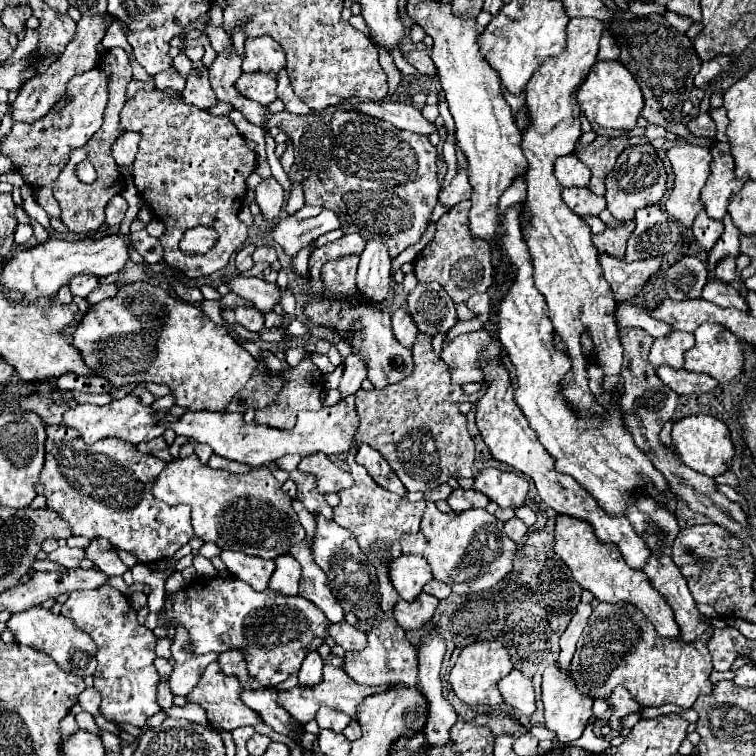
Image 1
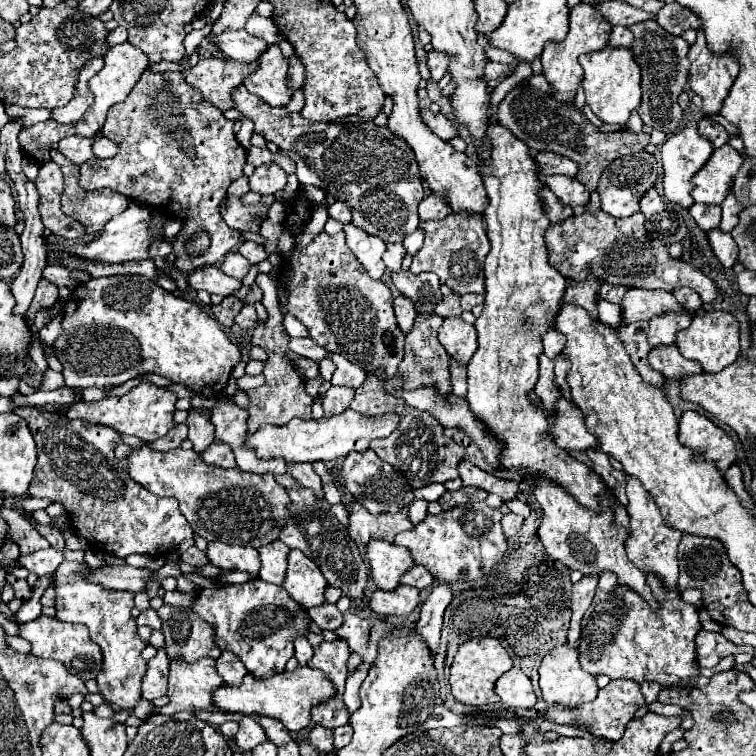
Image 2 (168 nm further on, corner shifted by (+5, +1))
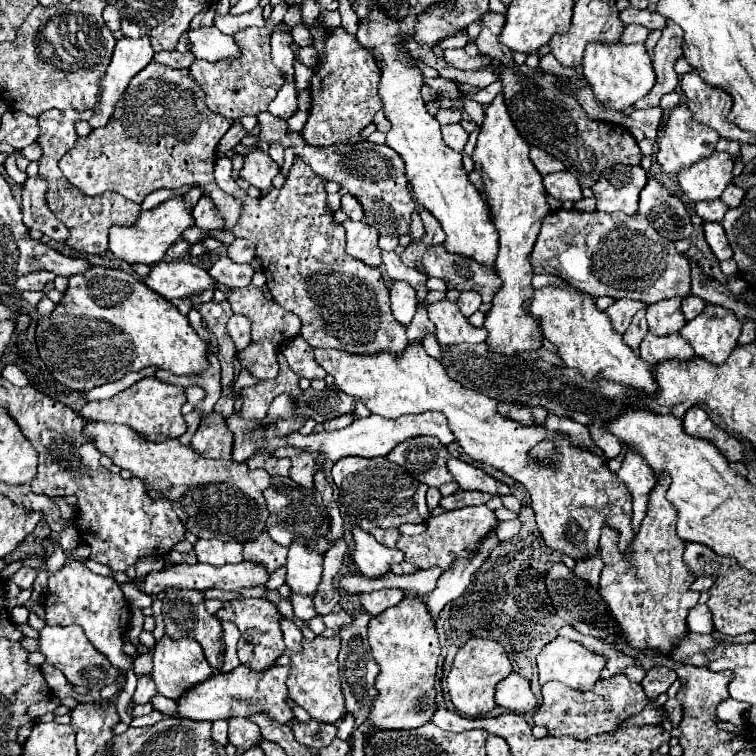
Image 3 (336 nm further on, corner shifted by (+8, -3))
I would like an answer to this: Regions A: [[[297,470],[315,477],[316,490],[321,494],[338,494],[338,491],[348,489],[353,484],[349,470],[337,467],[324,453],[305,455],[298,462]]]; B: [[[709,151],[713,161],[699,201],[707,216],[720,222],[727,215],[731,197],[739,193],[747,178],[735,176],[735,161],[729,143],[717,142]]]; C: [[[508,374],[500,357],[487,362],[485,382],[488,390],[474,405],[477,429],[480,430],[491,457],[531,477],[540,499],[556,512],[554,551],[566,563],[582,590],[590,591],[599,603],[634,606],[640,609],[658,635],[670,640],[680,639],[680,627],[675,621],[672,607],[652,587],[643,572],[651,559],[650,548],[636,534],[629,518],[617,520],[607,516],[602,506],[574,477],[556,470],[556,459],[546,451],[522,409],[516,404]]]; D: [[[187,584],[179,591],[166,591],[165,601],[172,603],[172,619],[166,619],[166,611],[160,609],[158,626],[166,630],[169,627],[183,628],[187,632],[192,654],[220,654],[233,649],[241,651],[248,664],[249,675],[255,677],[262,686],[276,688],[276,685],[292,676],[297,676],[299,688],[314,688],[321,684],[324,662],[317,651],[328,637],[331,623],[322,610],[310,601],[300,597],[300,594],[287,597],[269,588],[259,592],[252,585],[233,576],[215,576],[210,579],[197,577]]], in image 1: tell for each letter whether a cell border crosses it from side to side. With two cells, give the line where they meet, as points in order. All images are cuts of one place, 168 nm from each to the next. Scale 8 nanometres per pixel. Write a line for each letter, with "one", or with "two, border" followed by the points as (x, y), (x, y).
A: one
B: one
C: two, border (557, 516), (566, 515), (583, 520), (600, 543), (612, 544), (631, 569), (642, 571)
D: two, border (316, 652), (312, 651), (301, 663), (297, 676)

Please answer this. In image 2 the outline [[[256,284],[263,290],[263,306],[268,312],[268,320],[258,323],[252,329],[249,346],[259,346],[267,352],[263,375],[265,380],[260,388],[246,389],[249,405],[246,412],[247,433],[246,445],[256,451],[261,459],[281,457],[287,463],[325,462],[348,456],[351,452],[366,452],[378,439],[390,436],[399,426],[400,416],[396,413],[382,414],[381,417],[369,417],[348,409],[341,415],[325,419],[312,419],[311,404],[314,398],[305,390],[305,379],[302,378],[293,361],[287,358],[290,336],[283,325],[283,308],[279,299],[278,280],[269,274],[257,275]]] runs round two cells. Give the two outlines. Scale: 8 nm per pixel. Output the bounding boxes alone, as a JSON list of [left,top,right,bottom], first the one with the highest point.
[[246,273,314,434],[246,409,400,463]]

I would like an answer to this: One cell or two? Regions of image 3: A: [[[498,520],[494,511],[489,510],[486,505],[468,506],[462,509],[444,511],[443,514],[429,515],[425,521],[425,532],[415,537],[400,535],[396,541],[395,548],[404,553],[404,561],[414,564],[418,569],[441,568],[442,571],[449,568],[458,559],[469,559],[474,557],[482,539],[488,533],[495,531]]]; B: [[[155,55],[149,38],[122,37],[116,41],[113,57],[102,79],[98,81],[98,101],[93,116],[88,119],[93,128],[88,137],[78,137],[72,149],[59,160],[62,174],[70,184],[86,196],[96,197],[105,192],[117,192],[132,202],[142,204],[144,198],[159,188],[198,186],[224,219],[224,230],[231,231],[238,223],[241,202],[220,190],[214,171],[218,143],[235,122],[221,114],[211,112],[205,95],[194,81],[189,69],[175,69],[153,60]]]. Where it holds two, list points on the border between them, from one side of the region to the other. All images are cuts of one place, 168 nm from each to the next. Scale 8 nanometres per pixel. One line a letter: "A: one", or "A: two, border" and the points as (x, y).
A: one
B: two, border (152, 60), (127, 84), (105, 124), (93, 128)

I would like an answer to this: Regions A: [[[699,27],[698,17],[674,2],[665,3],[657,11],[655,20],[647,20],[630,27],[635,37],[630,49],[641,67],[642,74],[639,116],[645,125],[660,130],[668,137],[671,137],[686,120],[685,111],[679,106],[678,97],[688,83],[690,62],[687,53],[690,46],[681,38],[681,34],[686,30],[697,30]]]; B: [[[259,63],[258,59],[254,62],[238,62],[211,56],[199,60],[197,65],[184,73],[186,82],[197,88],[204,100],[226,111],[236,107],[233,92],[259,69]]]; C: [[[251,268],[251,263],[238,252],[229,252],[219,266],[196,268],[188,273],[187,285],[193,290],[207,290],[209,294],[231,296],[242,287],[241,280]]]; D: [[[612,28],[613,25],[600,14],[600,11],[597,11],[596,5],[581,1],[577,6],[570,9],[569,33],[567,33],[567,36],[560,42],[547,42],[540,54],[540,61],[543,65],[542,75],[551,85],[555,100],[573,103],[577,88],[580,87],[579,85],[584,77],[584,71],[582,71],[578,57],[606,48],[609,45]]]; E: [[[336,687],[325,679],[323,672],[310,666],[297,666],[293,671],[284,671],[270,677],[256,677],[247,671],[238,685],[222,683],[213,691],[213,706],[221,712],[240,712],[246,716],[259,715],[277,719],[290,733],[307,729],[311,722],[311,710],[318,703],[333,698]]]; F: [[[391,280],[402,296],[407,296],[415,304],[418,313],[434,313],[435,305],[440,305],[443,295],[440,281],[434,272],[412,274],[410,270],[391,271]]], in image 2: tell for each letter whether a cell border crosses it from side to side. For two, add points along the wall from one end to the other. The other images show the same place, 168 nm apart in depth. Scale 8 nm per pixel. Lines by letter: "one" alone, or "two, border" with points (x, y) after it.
A: two, border (655, 19), (666, 31), (680, 37)
B: one
C: two, border (217, 267), (226, 275), (240, 281)
D: one
E: one
F: one

